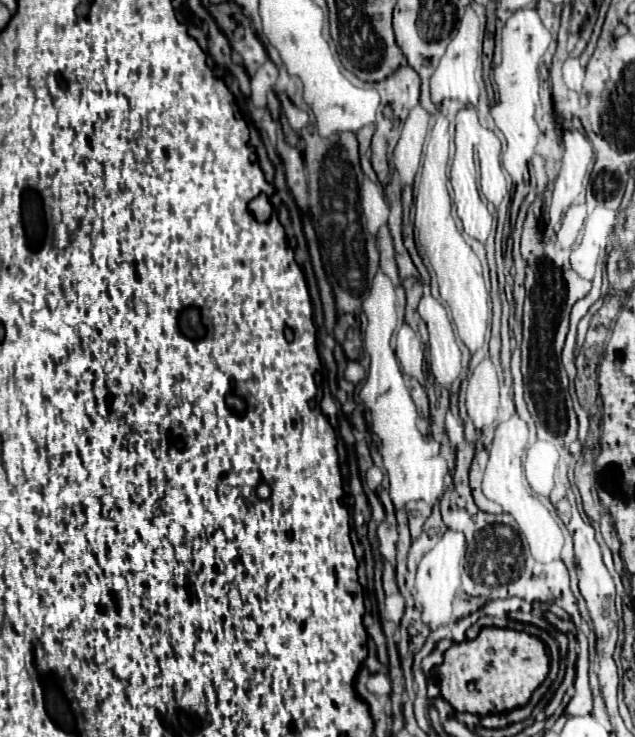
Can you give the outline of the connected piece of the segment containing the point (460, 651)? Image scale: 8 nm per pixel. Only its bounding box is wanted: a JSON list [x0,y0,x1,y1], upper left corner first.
[440,628,548,716]

